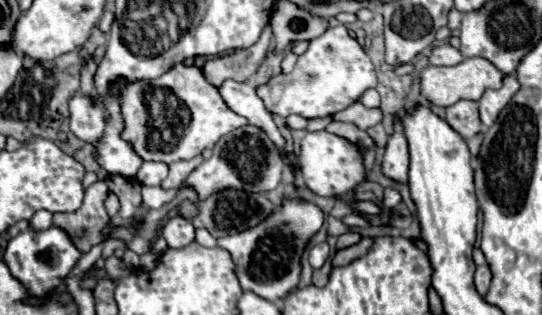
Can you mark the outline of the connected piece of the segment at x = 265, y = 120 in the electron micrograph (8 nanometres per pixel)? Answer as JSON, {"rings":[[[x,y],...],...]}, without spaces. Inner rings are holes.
{"rings":[[[226,80],[218,90],[224,96],[224,102],[228,104],[230,110],[244,116],[250,124],[262,128],[268,134],[268,138],[276,144],[276,148],[280,148],[284,152],[286,140],[282,138],[280,130],[276,128],[272,114],[266,110],[266,106],[264,106],[262,98],[256,94],[254,86],[250,86],[246,82],[240,84],[234,80]]]}

